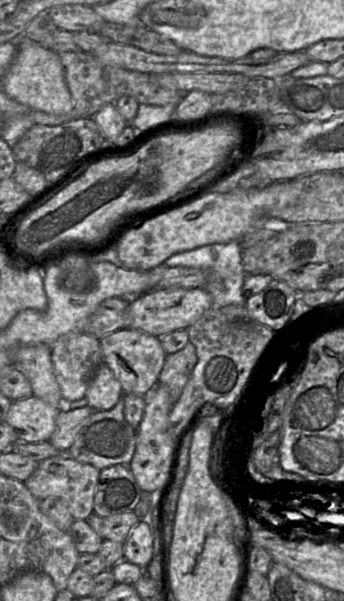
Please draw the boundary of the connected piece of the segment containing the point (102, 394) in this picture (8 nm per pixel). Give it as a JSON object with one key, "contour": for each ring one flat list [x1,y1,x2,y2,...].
{"contour":[[104,362,96,369,86,390,85,398,93,410,109,410,123,396,120,382]]}

